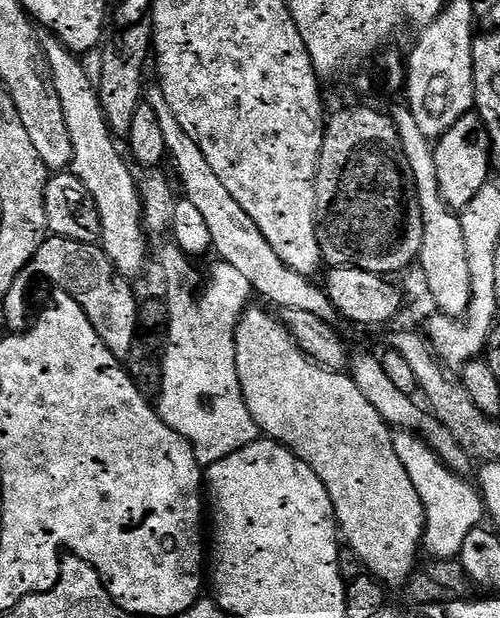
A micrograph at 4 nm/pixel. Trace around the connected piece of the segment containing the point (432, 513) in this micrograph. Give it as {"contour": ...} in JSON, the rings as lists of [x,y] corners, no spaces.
{"contour":[[[397,430],[393,434],[394,453],[398,453],[398,461],[406,465],[406,473],[410,473],[410,481],[414,481],[414,489],[418,489],[418,497],[422,497],[424,506],[424,541],[422,544],[425,552],[429,551],[432,559],[455,559],[459,556],[466,537],[475,527],[481,526],[484,520],[484,503],[480,495],[467,482],[465,476],[457,475],[428,447],[428,442],[421,439],[415,431]]]}

